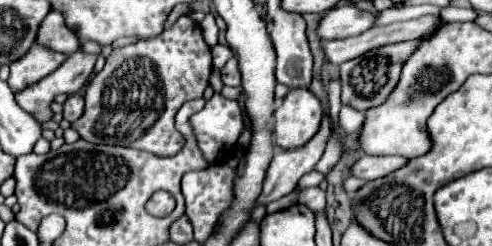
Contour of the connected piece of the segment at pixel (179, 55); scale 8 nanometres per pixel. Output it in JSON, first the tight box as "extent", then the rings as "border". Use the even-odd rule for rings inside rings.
{"extent":[72,16,212,156],"border":[[[180,16],[160,36],[112,50],[104,68],[90,78],[84,96],[86,110],[82,118],[72,122],[72,128],[78,130],[80,138],[90,140],[94,144],[126,146],[126,148],[146,150],[156,156],[174,156],[182,148],[182,134],[174,128],[174,114],[184,102],[202,98],[202,92],[208,86],[210,70],[212,70],[212,56],[208,44],[202,38],[200,26],[190,16]]]}

